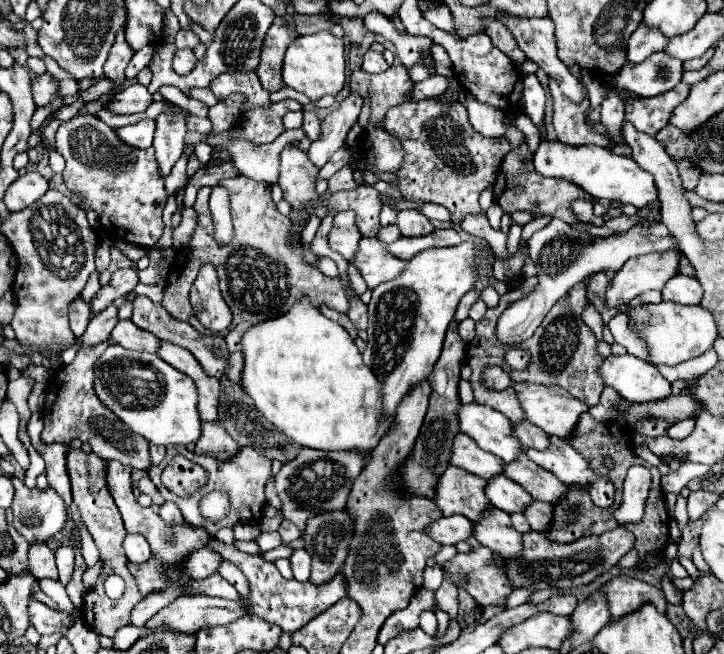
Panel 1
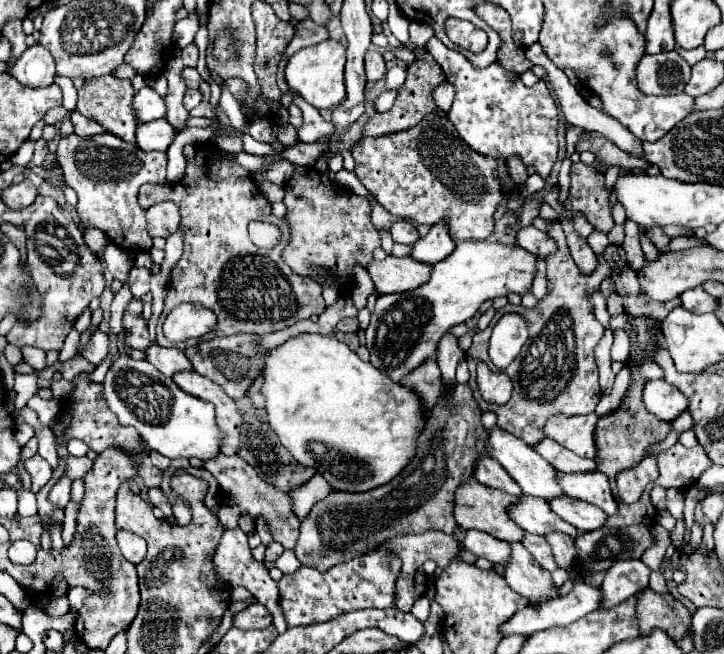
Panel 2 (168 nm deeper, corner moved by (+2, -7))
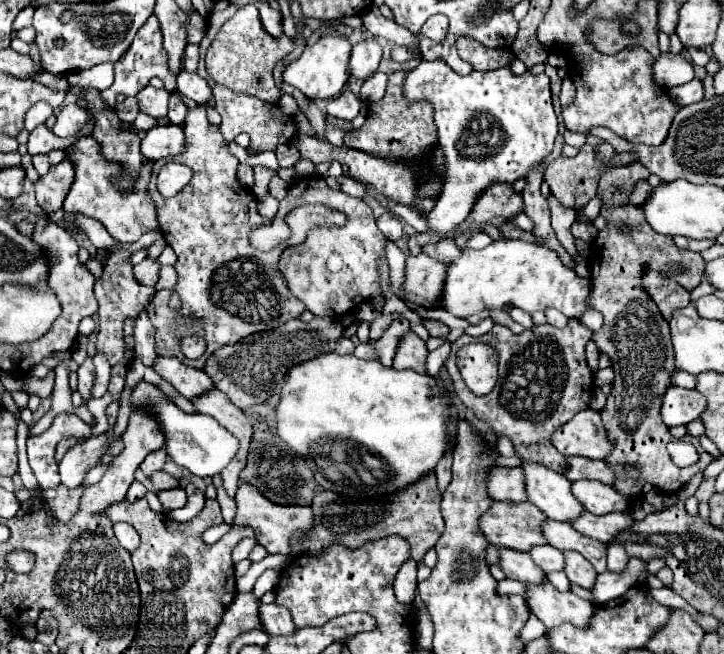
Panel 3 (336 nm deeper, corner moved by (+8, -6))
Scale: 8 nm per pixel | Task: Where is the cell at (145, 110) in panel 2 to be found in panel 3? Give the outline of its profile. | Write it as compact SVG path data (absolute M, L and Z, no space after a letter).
M146 86L144 90L138 92L136 98L138 98L140 110L142 110L144 114L150 114L150 116L154 116L154 118L166 116L170 94L168 94L164 88L156 90L156 88L152 88L152 86Z

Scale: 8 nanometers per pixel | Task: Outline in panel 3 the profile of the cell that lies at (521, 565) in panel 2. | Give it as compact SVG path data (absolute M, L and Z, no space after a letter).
M550 582L540 586L528 586L530 612L536 614L542 624L552 630L564 622L576 628L586 628L594 616L594 604L578 598L572 592L558 592Z

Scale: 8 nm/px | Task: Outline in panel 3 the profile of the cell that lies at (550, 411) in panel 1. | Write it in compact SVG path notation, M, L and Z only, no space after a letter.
M590 408L560 426L552 436L552 444L564 456L584 456L592 460L606 460L612 452L612 442L606 436L600 412Z

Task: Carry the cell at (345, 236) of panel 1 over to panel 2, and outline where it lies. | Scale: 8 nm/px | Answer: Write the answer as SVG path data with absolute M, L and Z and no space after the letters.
M362 265L354 267L354 279L356 279L356 283L354 283L354 289L352 289L352 301L358 309L362 309L366 305L366 297L374 291L374 285L372 285L368 271Z

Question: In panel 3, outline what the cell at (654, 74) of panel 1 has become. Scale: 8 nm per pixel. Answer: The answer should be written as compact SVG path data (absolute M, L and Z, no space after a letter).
M660 54L654 62L654 80L658 86L672 88L694 78L694 68L682 54Z

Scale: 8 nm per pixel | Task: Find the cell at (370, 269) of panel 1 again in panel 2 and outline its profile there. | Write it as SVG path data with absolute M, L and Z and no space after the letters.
M388 255L384 261L372 261L368 265L368 273L374 281L378 293L402 293L420 287L430 277L432 267L414 261L412 257L392 257Z

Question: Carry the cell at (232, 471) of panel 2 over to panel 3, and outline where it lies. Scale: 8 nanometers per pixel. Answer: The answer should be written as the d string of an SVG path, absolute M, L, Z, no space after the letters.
M240 484L236 492L236 516L232 524L250 526L256 532L258 544L266 548L268 554L292 554L292 536L298 532L308 532L308 524L312 524L312 508L310 506L278 506L268 498L260 496L260 492L250 484Z

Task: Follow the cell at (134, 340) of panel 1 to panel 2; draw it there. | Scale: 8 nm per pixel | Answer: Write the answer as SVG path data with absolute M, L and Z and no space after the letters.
M158 343L150 345L146 351L146 359L162 373L166 373L168 377L172 377L178 371L186 371L192 369L190 361L186 359L186 355L180 349L168 349L168 347L160 347Z

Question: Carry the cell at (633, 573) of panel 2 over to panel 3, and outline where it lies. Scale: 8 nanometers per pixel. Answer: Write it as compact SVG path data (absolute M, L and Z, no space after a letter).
M610 544L608 546L608 570L622 572L628 564L628 552L624 552L622 544Z

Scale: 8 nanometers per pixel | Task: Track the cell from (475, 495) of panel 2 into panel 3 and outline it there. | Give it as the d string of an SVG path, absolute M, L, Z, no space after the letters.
M492 502L490 510L480 518L480 528L492 546L530 552L534 546L548 544L542 534L542 520L546 520L544 512L532 502Z

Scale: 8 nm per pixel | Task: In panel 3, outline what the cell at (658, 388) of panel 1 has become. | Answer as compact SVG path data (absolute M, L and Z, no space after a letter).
M672 386L672 388L668 388L668 392L664 396L662 420L670 428L686 426L694 420L700 420L700 416L704 414L704 408L706 408L706 400L704 400L704 396L700 396L700 392Z

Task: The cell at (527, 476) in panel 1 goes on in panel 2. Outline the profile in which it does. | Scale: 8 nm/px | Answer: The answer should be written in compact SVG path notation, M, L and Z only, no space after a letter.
M568 495L554 497L554 501L548 501L548 505L560 519L564 519L566 523L574 525L576 529L580 529L584 533L602 527L606 521L606 513L602 513L602 509L598 509L586 501L572 499Z

